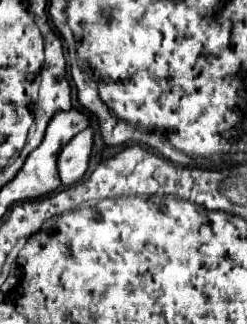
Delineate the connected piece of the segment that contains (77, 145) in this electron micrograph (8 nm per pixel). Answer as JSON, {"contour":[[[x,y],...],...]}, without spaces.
{"contour":[[[85,128],[73,140],[61,150],[59,156],[59,176],[63,186],[71,186],[81,180],[81,176],[87,172],[89,156],[93,148],[93,128]]]}

